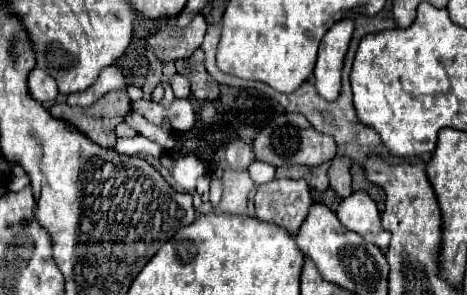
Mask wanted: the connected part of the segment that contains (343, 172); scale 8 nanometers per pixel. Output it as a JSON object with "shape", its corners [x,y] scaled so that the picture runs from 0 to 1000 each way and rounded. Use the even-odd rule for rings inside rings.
{"shape":[[[717,532],[709,546],[709,566],[704,566],[704,627],[709,641],[726,661],[726,668],[747,668],[756,647],[752,647],[752,586],[747,586],[747,566],[752,566],[752,546],[739,539],[739,532]]]}

